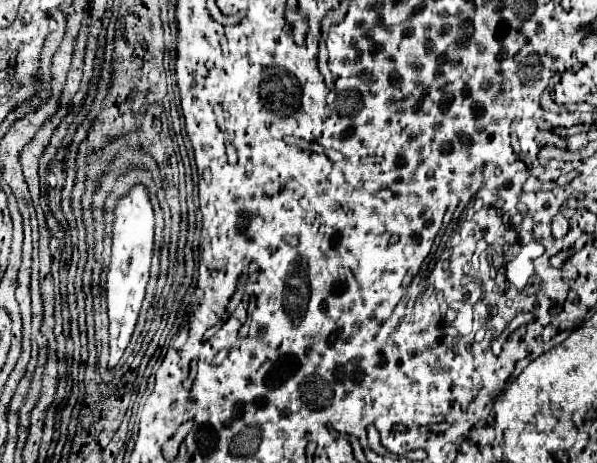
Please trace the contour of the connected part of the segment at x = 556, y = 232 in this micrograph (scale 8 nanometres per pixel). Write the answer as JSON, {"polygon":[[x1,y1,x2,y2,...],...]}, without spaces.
{"polygon":[[558,213,552,220,551,228,554,237,563,237,568,231,569,222,562,213]]}

